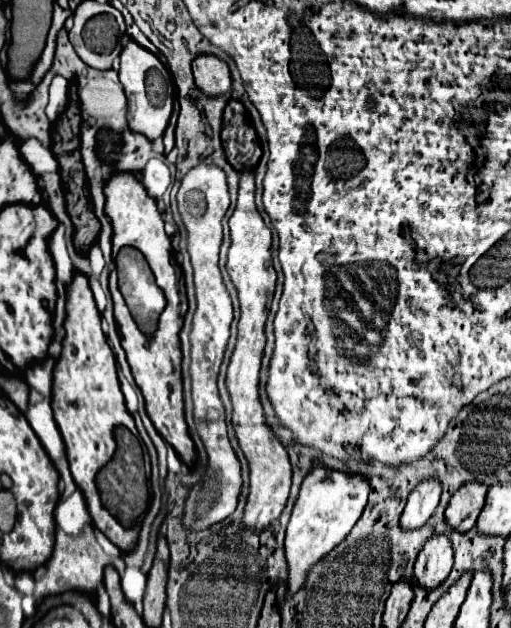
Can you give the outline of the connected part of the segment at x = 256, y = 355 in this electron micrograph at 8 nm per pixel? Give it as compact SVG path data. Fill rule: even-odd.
M247 168L241 174L239 200L233 216L229 218L231 228L231 248L227 260L227 272L239 292L241 302L241 320L239 320L239 338L227 368L227 390L233 402L233 428L239 440L239 446L249 462L251 470L251 490L245 506L243 522L255 532L263 530L271 520L277 520L285 508L289 488L291 488L291 464L285 446L279 442L275 432L265 422L265 412L259 400L259 370L265 350L265 320L275 292L277 272L271 262L271 230L265 226L261 214L255 206L255 172Z

